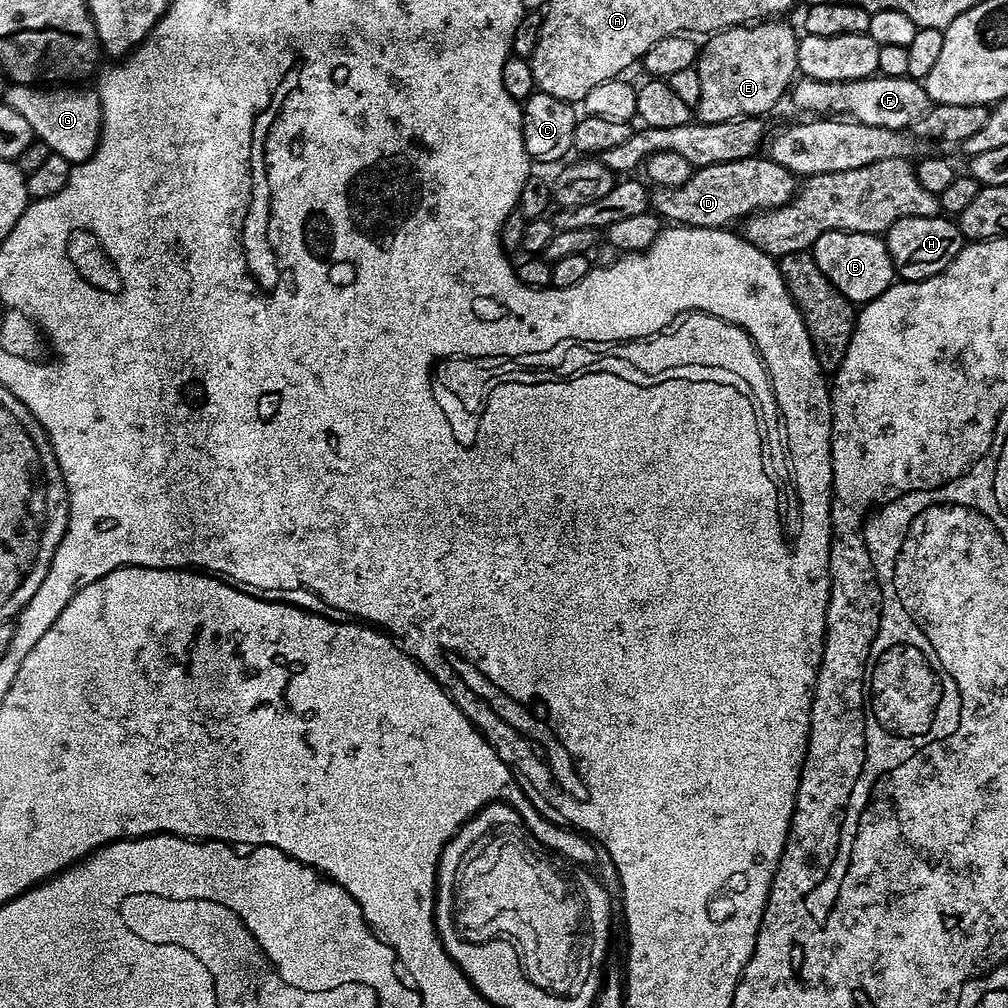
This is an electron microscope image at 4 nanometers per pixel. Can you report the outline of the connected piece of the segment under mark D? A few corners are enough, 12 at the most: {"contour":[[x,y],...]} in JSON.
{"contour":[[764,154],[653,187],[650,208],[723,228],[791,200],[797,177]]}

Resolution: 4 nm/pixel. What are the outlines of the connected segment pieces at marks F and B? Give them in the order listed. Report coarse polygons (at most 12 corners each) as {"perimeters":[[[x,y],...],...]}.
{"perimeters":[[[911,76],[826,82],[800,78],[804,114],[911,129],[930,101]],[[827,232],[812,243],[818,270],[853,305],[894,283],[875,232]]]}

